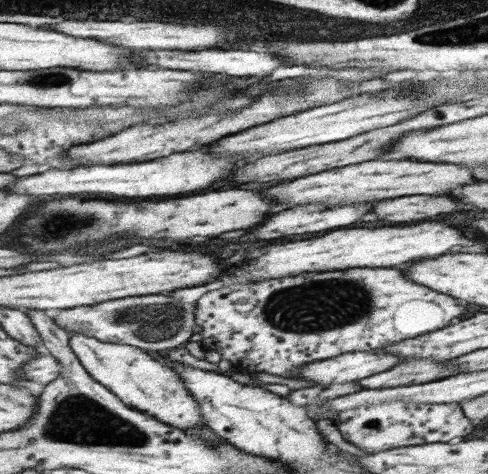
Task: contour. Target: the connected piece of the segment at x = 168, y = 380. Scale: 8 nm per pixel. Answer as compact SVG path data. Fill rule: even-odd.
M72 334L70 339L71 348L87 373L110 388L125 404L179 429L209 428L203 410L187 384L179 373L157 362L156 355L133 345L103 342L86 334Z

